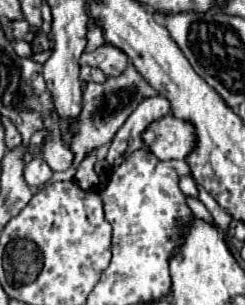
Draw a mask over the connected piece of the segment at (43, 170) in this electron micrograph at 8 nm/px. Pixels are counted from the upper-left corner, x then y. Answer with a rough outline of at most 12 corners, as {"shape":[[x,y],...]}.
{"shape":[[43,157],[25,165],[29,187],[45,185],[53,171]]}

